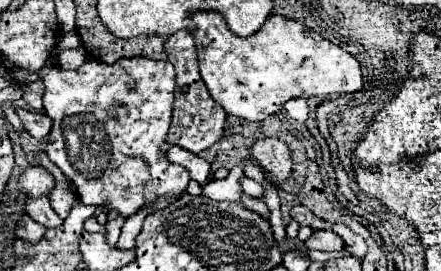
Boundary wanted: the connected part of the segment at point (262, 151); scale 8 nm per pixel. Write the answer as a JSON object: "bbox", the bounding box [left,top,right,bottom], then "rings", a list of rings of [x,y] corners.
{"bbox":[250,138,292,186],"rings":[[[264,138],[256,140],[250,146],[250,154],[254,160],[258,160],[264,174],[270,178],[274,186],[284,184],[292,176],[292,154],[284,140],[280,138]]]}

